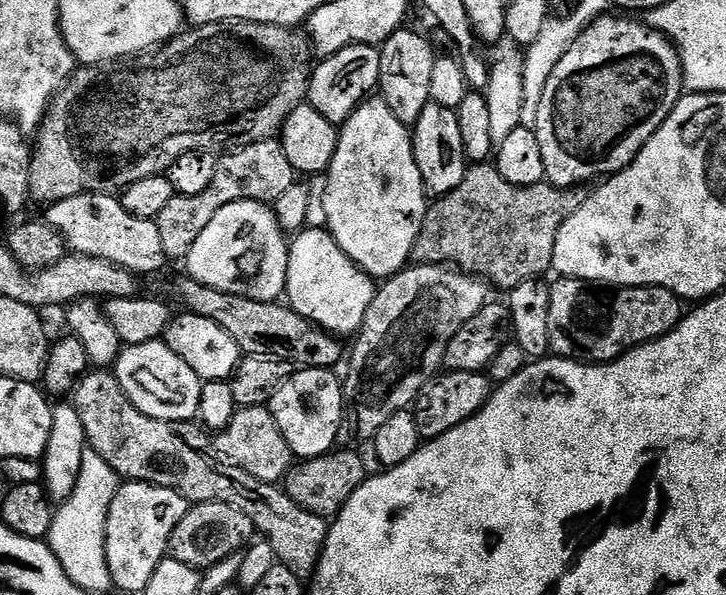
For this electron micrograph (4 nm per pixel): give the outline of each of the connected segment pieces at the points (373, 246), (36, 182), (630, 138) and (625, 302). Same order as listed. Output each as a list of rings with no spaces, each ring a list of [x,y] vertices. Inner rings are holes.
[[[369,98],[354,110],[354,114],[350,114],[348,121],[339,129],[334,158],[326,177],[326,228],[344,253],[373,278],[397,276],[409,267],[414,242],[428,213],[430,196],[424,190],[422,174],[418,174],[418,162],[414,162],[409,125],[394,118],[394,110],[386,106],[384,99]]]
[[[227,20],[226,22],[189,27],[187,30],[181,30],[178,35],[159,45],[155,50],[149,50],[139,56],[125,59],[123,62],[113,63],[111,66],[77,67],[63,90],[52,100],[48,113],[40,124],[39,132],[35,133],[36,144],[34,143],[32,148],[32,165],[30,166],[30,197],[35,203],[37,200],[41,206],[47,206],[87,192],[119,194],[124,191],[126,186],[138,182],[141,178],[167,173],[168,167],[178,158],[182,158],[182,154],[211,152],[217,147],[215,144],[243,146],[263,140],[277,139],[288,115],[298,105],[307,101],[313,67],[314,49],[311,39],[303,31],[262,22],[242,22],[241,20]]]
[[[601,14],[581,32],[562,54],[558,66],[542,90],[536,115],[536,137],[542,150],[545,181],[559,188],[578,188],[587,180],[615,176],[646,146],[646,142],[670,118],[674,106],[685,95],[684,67],[680,51],[668,37],[628,14]]]
[[[560,278],[550,294],[550,349],[557,357],[609,364],[631,348],[670,334],[680,325],[681,297],[665,288],[620,288]]]

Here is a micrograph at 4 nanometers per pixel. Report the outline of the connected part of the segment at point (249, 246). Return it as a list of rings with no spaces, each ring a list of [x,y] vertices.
[[[253,200],[228,203],[214,214],[194,242],[184,260],[185,271],[208,288],[275,303],[287,291],[289,247],[286,234],[269,205]]]

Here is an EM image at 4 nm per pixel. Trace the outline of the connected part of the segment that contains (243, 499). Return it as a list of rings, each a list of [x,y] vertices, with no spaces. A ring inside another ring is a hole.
[[[89,370],[84,377],[76,384],[76,388],[70,394],[71,407],[76,409],[79,420],[82,421],[82,430],[87,447],[93,452],[97,452],[115,470],[116,475],[125,481],[141,480],[147,484],[157,484],[163,488],[172,488],[176,492],[181,492],[192,504],[209,504],[210,502],[222,502],[242,510],[246,518],[256,527],[257,533],[263,539],[274,546],[274,554],[277,561],[284,564],[294,574],[301,578],[311,577],[316,571],[320,555],[324,553],[326,538],[328,537],[329,521],[323,516],[314,514],[298,502],[294,502],[284,493],[283,487],[258,482],[254,474],[246,474],[246,470],[233,467],[232,480],[228,477],[227,467],[216,469],[212,465],[212,460],[217,459],[216,446],[213,437],[209,435],[203,427],[195,423],[183,420],[182,422],[170,422],[162,418],[150,418],[126,398],[120,383],[116,381],[116,373],[112,370]]]

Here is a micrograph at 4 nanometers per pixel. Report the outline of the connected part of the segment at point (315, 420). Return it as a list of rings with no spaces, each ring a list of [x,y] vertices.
[[[300,368],[293,371],[292,377],[278,386],[278,394],[274,394],[266,406],[274,414],[274,422],[278,422],[278,430],[282,430],[282,438],[286,438],[293,457],[313,460],[337,447],[340,427],[346,424],[346,405],[344,385],[336,374],[326,368]]]

